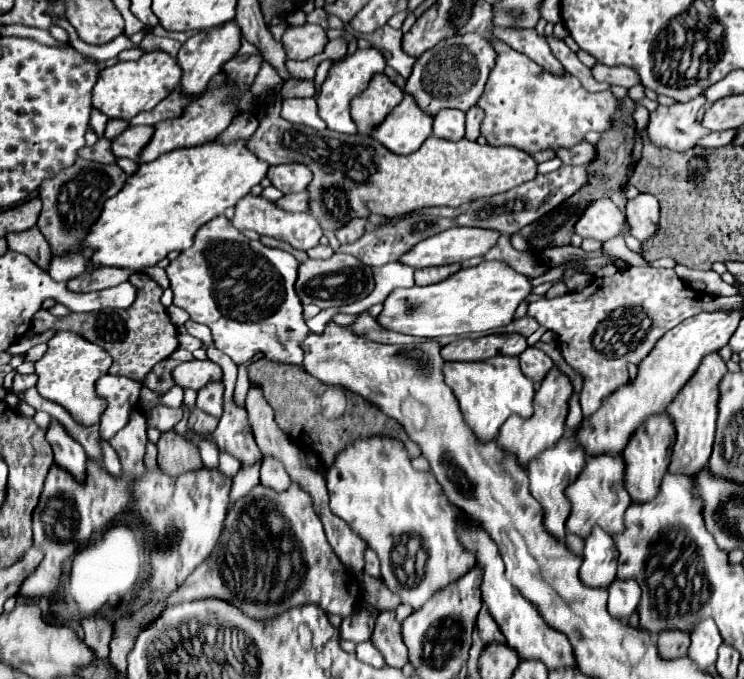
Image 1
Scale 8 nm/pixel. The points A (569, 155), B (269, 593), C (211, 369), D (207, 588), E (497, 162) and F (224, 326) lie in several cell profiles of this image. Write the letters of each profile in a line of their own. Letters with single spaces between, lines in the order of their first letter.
A
B D
C
E
F

